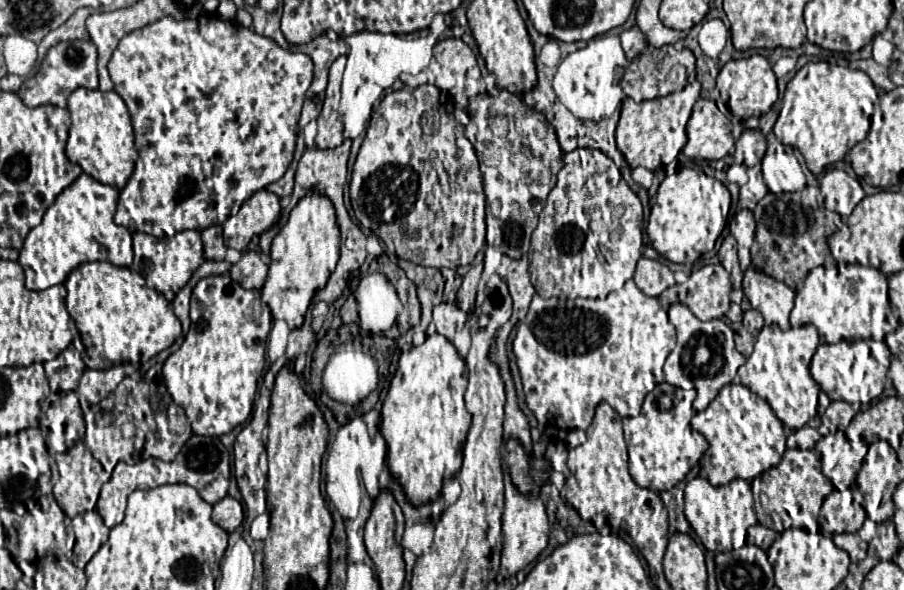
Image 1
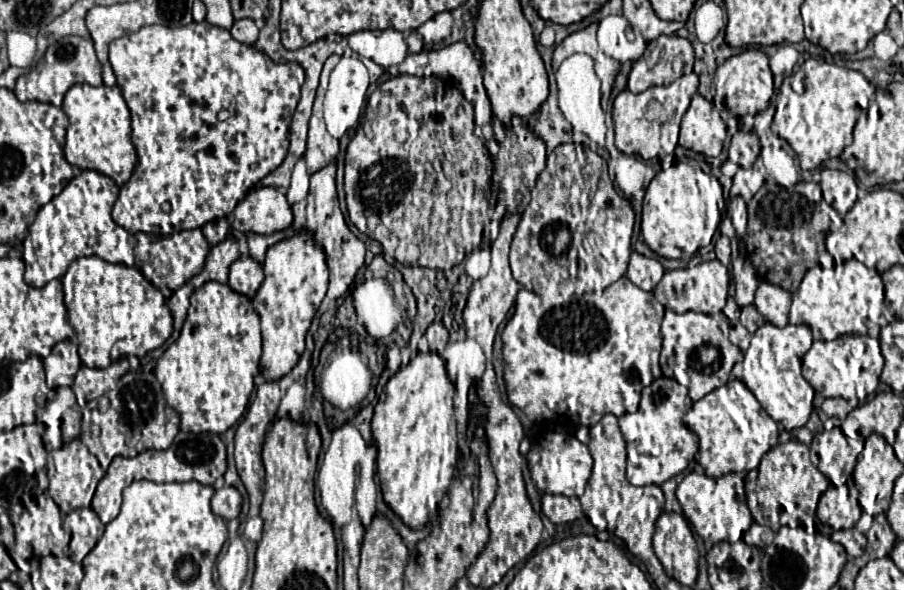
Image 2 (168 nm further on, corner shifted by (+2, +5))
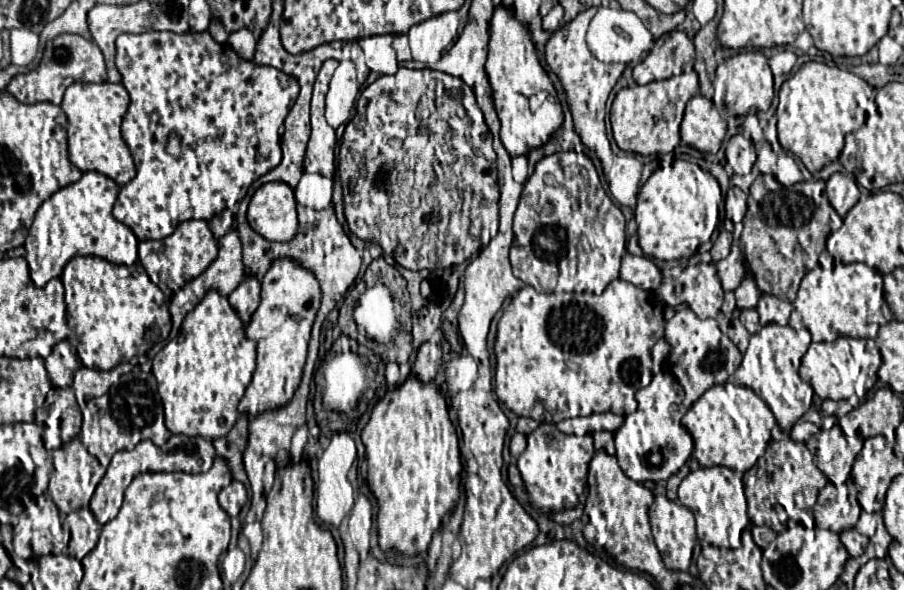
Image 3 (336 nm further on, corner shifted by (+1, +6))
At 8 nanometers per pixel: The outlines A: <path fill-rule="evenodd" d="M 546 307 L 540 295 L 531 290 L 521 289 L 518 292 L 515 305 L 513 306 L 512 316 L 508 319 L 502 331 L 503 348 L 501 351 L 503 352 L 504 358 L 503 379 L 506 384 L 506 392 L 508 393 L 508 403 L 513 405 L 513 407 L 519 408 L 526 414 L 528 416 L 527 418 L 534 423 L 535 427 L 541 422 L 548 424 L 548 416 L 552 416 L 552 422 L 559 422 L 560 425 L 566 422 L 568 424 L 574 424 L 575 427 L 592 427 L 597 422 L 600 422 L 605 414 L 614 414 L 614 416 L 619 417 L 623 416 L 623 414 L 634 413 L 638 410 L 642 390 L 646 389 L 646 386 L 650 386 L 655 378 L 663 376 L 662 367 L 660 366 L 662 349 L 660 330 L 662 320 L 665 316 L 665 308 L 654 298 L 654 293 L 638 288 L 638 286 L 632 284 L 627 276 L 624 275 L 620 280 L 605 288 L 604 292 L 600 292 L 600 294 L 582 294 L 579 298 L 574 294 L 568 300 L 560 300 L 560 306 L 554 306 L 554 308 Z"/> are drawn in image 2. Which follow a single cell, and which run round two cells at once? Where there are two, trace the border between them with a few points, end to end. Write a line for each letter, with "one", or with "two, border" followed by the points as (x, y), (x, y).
A: one

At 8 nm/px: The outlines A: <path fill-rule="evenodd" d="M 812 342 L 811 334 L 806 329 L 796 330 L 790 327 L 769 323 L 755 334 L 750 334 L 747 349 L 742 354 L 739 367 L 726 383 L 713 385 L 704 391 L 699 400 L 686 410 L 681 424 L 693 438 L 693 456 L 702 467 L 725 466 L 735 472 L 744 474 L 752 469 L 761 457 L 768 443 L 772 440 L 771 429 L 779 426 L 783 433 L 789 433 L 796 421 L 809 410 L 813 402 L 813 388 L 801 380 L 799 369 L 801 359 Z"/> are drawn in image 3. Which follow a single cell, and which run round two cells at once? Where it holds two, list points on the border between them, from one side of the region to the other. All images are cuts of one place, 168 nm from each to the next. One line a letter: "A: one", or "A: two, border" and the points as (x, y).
A: two, border (730, 379), (737, 384), (750, 388), (766, 404), (777, 424)

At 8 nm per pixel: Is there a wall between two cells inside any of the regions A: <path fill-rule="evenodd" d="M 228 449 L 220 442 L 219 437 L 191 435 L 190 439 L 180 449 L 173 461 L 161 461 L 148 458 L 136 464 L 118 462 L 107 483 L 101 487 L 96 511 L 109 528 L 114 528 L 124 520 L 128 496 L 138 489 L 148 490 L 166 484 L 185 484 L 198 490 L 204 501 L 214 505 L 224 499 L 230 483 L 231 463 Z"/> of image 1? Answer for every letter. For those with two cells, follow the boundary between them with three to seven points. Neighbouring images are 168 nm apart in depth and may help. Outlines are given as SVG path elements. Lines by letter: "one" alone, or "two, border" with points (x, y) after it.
A: one

